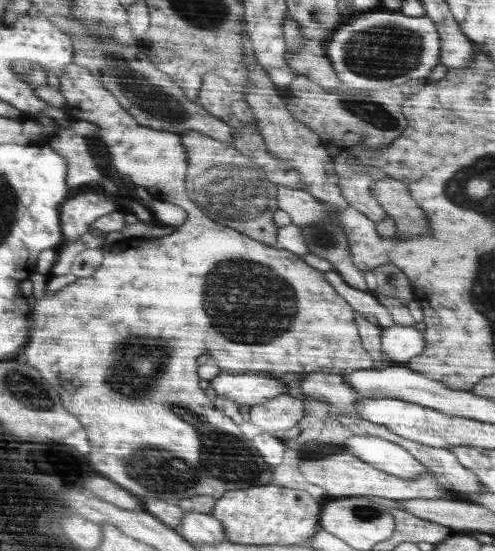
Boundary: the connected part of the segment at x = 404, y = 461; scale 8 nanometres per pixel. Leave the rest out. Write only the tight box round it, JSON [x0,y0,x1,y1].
[340,435,433,479]

